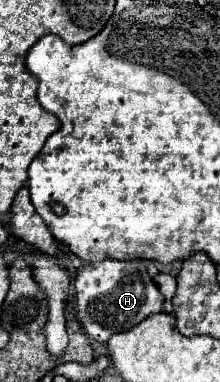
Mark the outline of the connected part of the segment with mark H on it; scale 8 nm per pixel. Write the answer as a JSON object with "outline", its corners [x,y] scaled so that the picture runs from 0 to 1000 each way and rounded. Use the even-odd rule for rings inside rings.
{"outline":[[[482,678],[436,694],[391,694],[345,709],[345,767],[355,767],[355,835],[382,866],[473,898],[500,877],[582,866],[673,825],[727,819],[745,772],[682,730],[655,688],[636,683],[518,683]]]}

